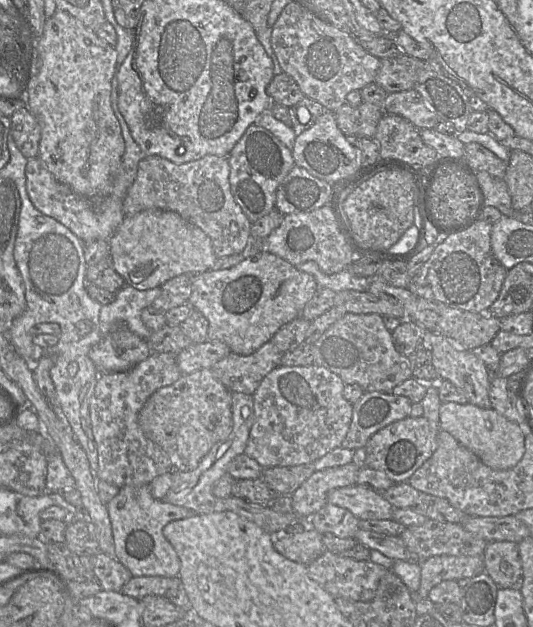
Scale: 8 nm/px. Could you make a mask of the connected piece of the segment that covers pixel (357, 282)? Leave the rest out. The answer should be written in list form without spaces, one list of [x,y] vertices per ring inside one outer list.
[[[306,261],[296,267],[300,271],[312,275],[315,278],[319,289],[327,288],[335,292],[343,290],[355,290],[359,292],[368,291],[369,279],[354,275],[348,268],[341,272],[327,275],[319,269],[317,263],[314,261]]]

